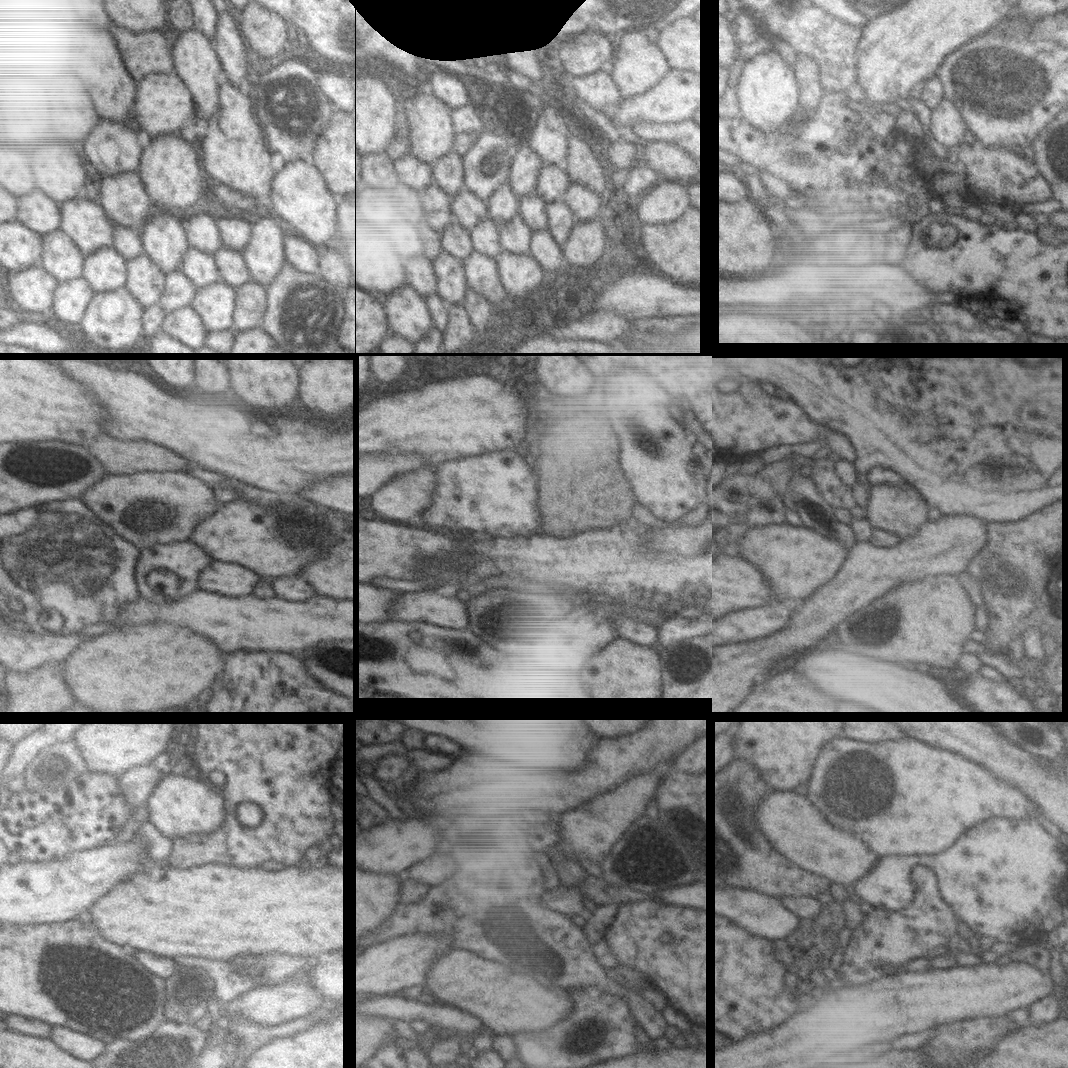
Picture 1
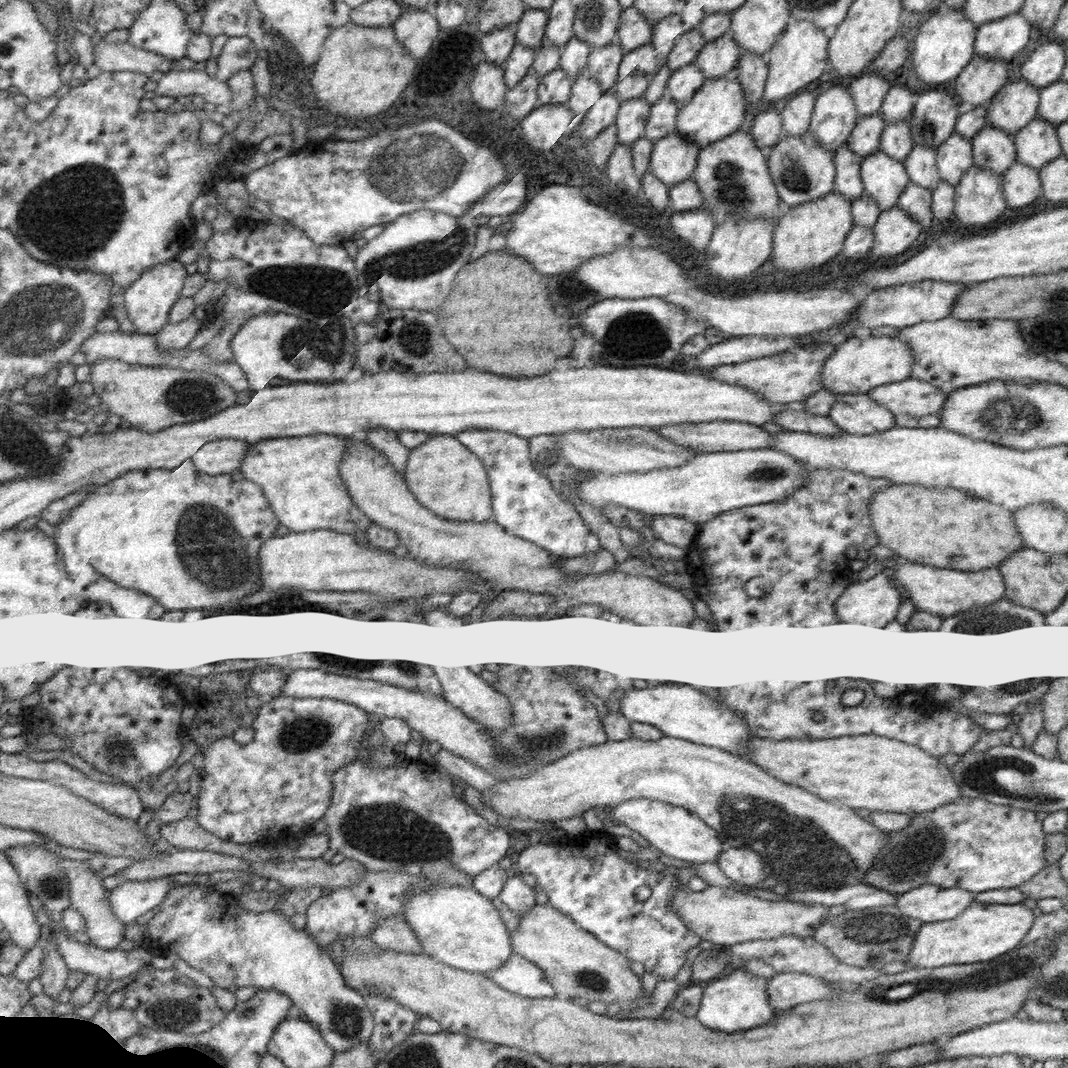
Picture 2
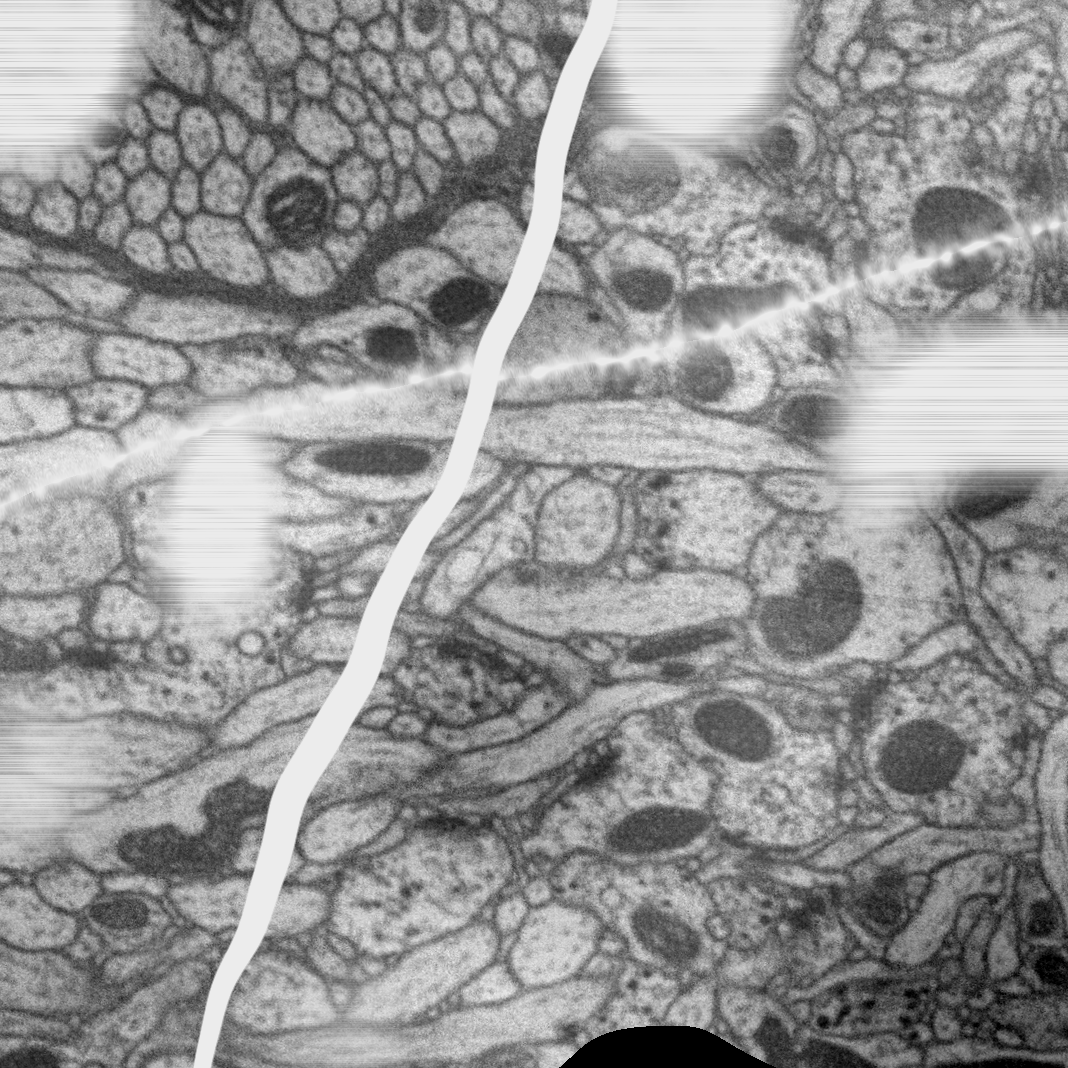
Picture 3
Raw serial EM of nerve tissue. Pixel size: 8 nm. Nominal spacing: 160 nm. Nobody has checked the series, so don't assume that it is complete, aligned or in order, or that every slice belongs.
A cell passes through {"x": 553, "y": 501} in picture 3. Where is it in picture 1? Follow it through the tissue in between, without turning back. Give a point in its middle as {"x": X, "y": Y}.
{"x": 625, "y": 677}

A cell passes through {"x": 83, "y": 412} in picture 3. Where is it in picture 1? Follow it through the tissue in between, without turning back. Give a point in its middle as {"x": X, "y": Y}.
{"x": 186, "y": 559}

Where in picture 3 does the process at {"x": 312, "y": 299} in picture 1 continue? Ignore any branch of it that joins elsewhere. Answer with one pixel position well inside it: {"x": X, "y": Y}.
{"x": 225, "y": 187}

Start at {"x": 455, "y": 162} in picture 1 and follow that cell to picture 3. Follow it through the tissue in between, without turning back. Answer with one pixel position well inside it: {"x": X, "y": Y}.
{"x": 383, "y": 34}

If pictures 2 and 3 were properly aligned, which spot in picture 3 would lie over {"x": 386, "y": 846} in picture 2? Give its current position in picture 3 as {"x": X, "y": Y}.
{"x": 644, "y": 849}

